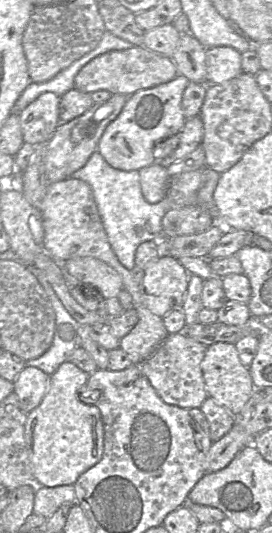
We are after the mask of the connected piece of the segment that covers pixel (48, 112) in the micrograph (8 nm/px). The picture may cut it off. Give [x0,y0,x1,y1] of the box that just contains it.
[19,92,60,144]

